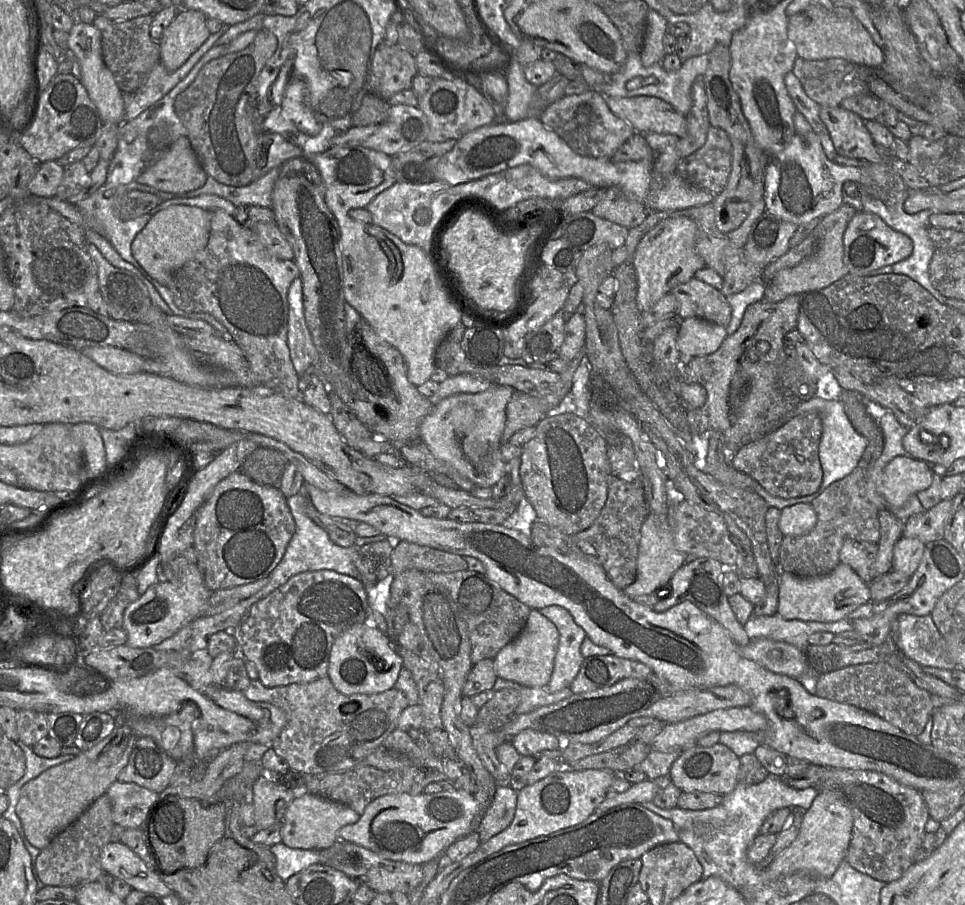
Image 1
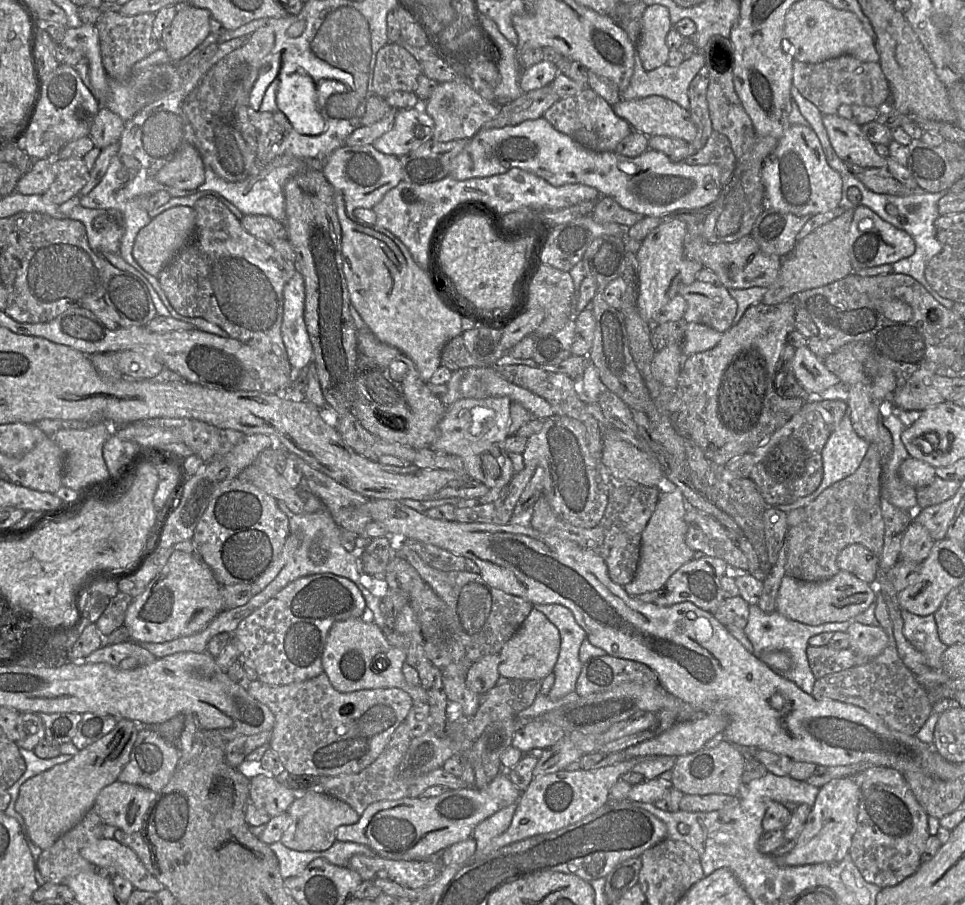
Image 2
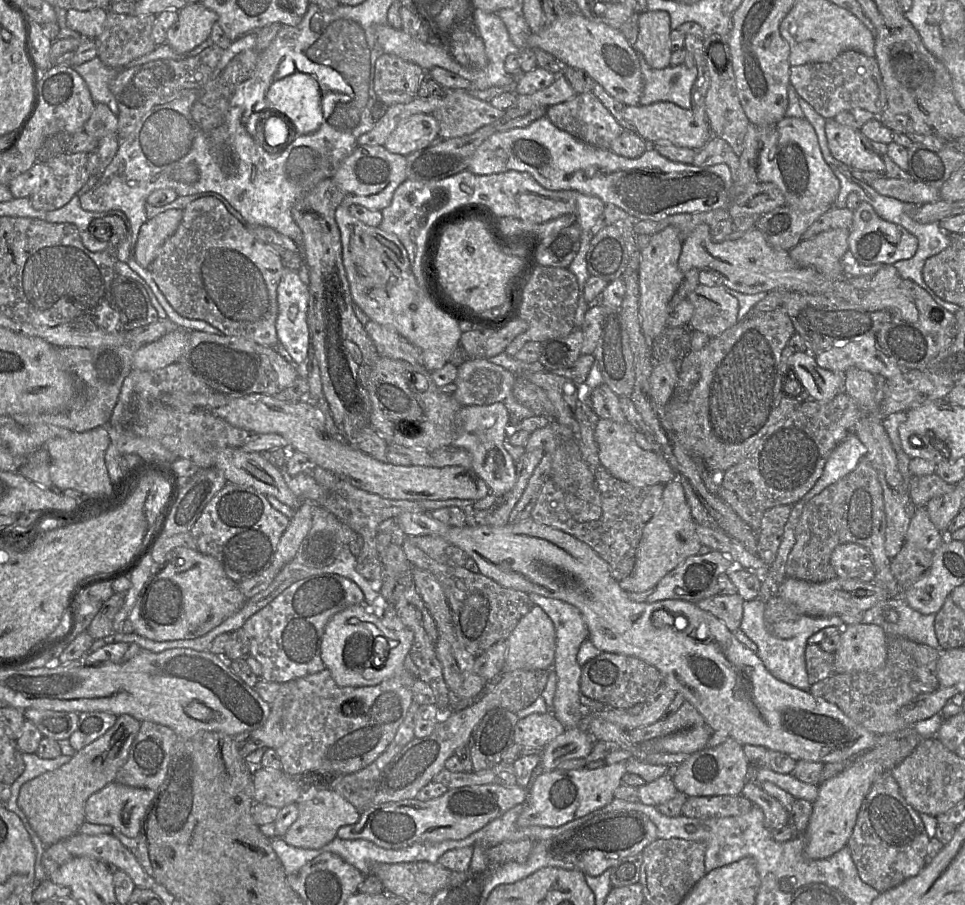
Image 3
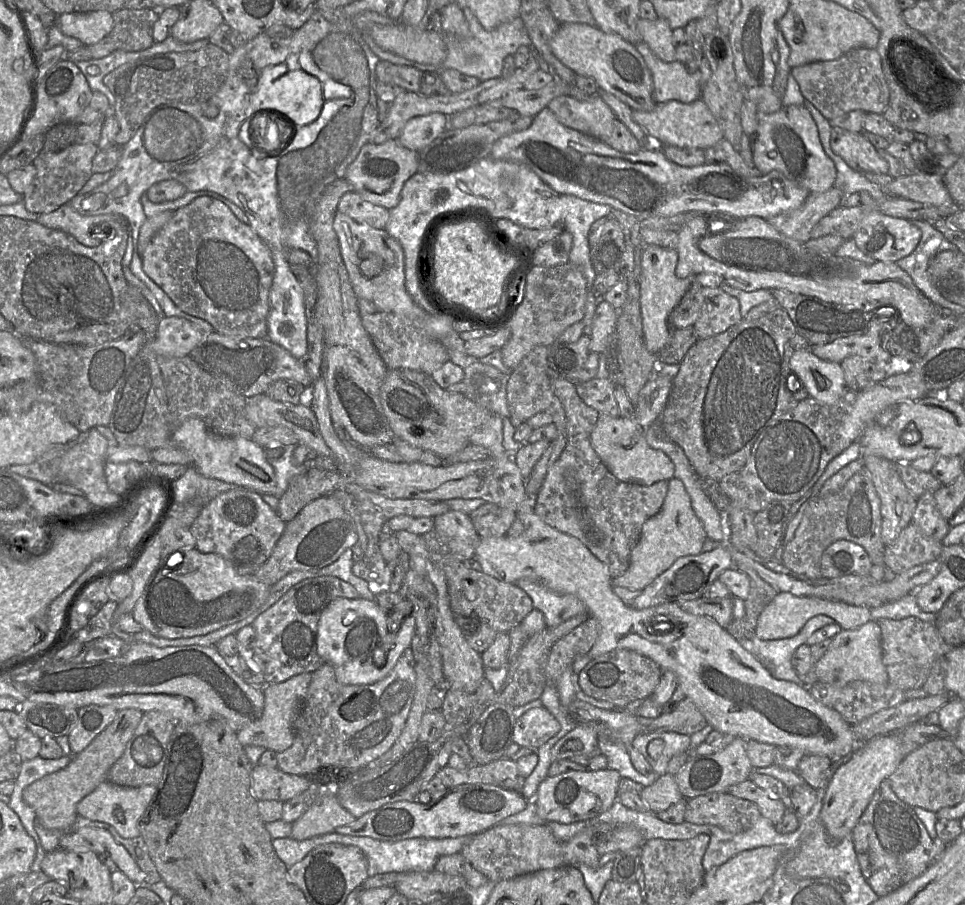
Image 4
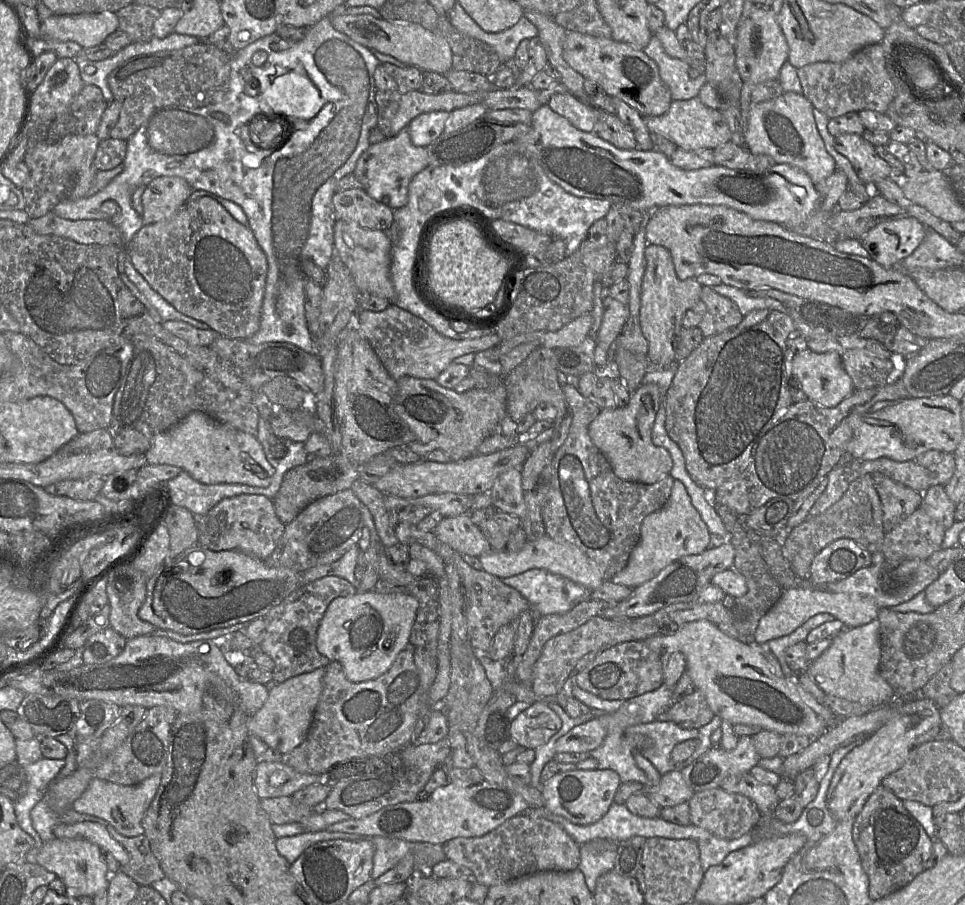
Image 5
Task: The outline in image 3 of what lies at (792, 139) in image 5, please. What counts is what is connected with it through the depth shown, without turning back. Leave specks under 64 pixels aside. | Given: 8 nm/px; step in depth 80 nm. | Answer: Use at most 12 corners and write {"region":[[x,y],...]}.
{"region":[[785,116],[759,153],[759,182],[798,210],[833,206],[840,181],[805,117]]}

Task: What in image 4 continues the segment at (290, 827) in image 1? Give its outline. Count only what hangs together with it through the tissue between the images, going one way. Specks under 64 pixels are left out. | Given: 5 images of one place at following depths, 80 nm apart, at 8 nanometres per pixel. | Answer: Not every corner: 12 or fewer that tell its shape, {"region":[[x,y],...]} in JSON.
{"region":[[324,789],[292,823],[290,837],[332,833],[356,818]]}

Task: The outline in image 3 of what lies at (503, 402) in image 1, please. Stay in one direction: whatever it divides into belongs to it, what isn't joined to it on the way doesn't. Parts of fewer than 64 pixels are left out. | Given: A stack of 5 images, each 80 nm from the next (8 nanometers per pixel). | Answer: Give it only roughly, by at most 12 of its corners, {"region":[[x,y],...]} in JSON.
{"region":[[496,402],[462,406],[451,445],[500,497],[516,483],[504,448],[509,413]]}

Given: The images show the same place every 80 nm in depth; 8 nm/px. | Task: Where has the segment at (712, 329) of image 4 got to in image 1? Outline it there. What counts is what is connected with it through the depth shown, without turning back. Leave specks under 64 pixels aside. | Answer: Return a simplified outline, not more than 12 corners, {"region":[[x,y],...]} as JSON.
{"region":[[695,276],[671,291],[678,315],[727,327],[732,309],[721,290]]}

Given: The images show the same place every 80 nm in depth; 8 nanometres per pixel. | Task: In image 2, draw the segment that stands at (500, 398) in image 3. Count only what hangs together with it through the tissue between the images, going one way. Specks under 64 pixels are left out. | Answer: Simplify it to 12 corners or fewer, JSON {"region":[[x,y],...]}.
{"region":[[493,366],[452,372],[445,406],[504,396],[534,418],[555,415],[547,401],[506,381]]}

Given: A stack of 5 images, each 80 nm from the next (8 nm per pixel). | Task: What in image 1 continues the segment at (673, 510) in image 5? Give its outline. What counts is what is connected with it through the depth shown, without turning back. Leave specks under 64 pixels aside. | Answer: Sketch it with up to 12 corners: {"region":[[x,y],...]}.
{"region":[[649,513],[640,531],[636,598],[664,587],[684,564],[669,514]]}

